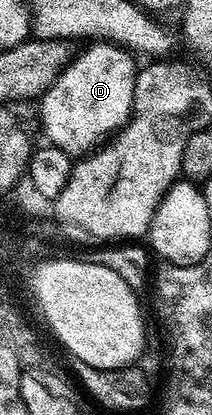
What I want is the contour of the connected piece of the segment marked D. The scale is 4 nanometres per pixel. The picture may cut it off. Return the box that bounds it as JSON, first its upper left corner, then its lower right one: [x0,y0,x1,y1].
[39,42,138,157]

